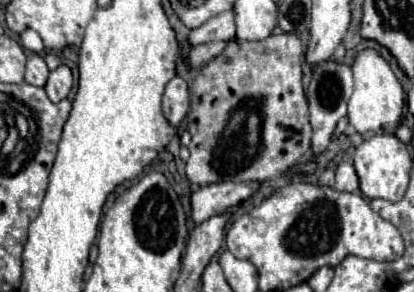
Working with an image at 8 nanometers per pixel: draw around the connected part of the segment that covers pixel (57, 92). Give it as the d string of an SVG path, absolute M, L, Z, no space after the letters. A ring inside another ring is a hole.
M62 63L54 71L50 71L50 77L48 77L44 89L46 89L52 103L58 103L60 99L64 99L72 89L72 73L70 73L70 69Z

